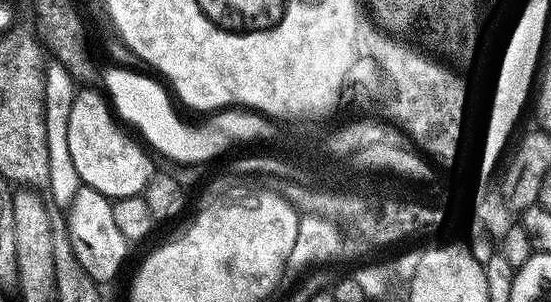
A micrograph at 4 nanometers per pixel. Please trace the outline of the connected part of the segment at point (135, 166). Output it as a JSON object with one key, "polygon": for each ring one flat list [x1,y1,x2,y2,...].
{"polygon":[[76,90,67,113,69,157,73,157,80,184,97,189,112,201,139,195,153,174,150,157,119,127,123,128,102,90]]}

